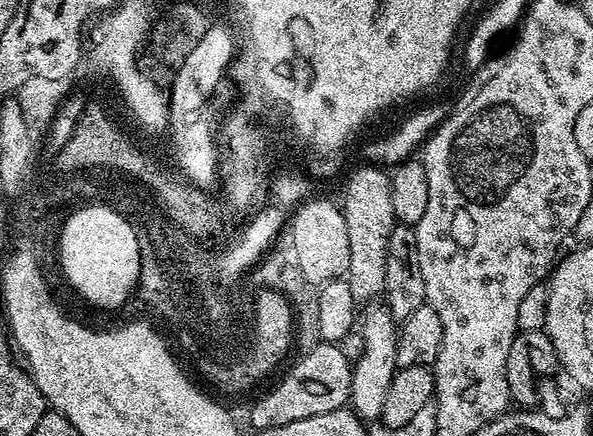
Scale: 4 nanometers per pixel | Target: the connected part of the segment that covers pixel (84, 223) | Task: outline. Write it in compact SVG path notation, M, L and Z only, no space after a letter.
M103 204L81 206L64 217L59 242L61 268L70 286L87 303L97 308L117 308L134 295L140 278L140 246L125 216Z

